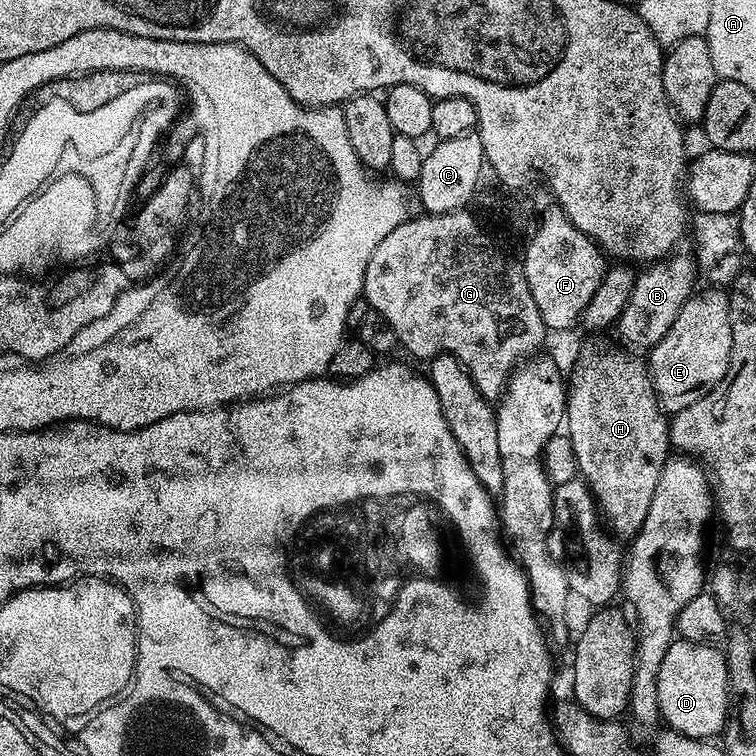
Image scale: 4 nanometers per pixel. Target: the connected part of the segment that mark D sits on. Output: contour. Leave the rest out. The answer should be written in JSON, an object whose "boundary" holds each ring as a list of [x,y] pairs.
{"boundary":[[[673,639],[658,670],[658,706],[660,720],[669,729],[696,740],[719,737],[728,717],[728,667],[723,651],[715,644]]]}

